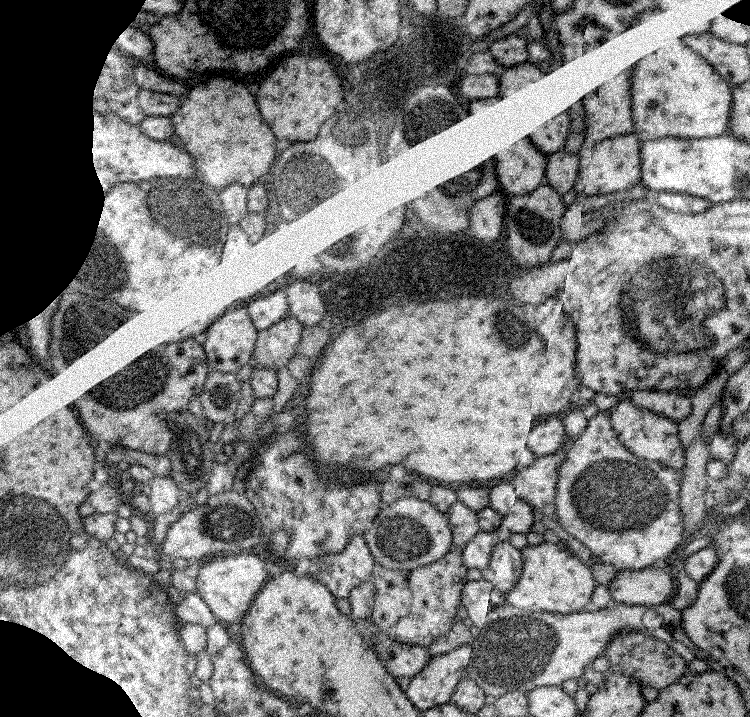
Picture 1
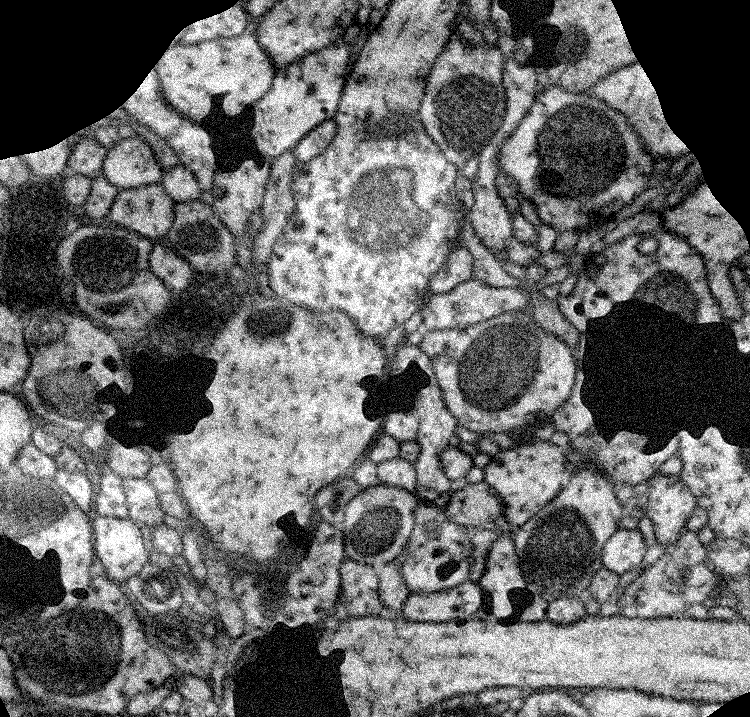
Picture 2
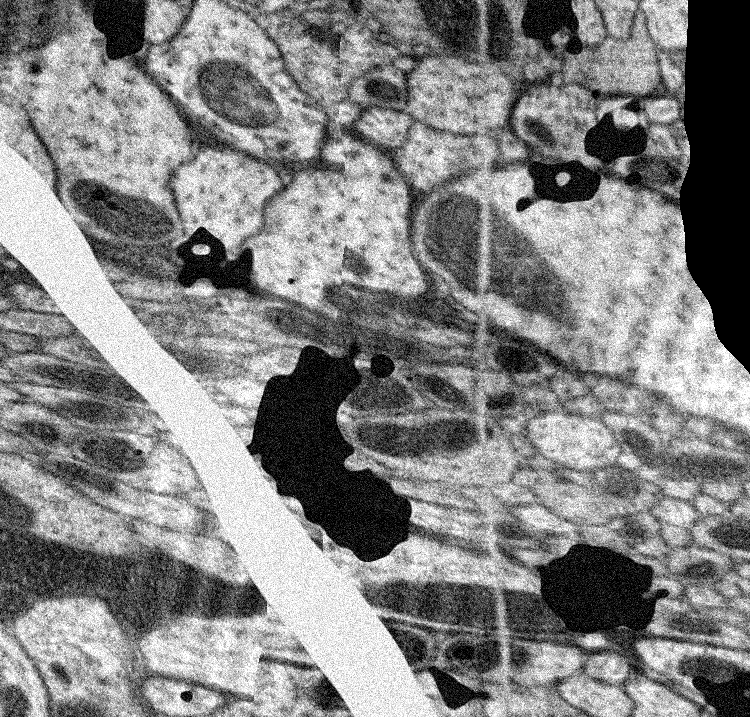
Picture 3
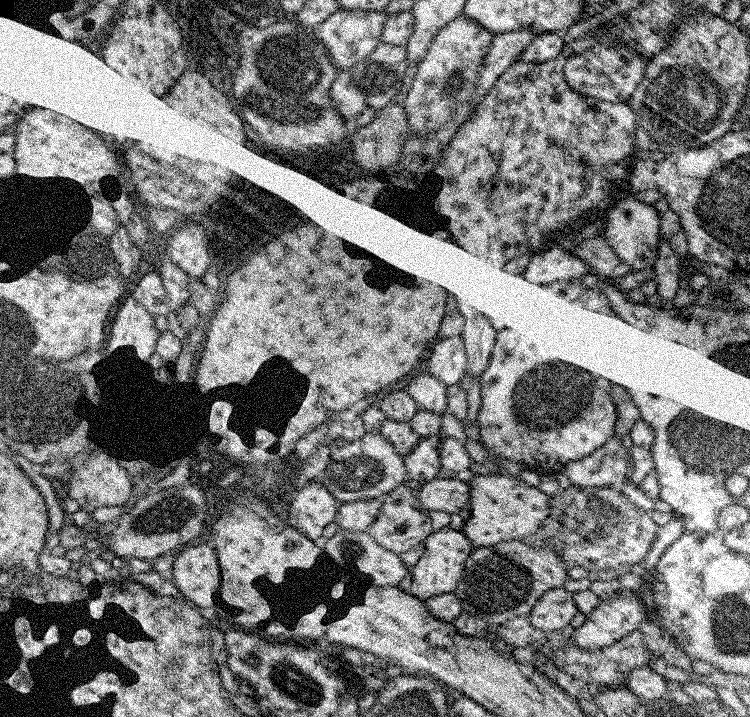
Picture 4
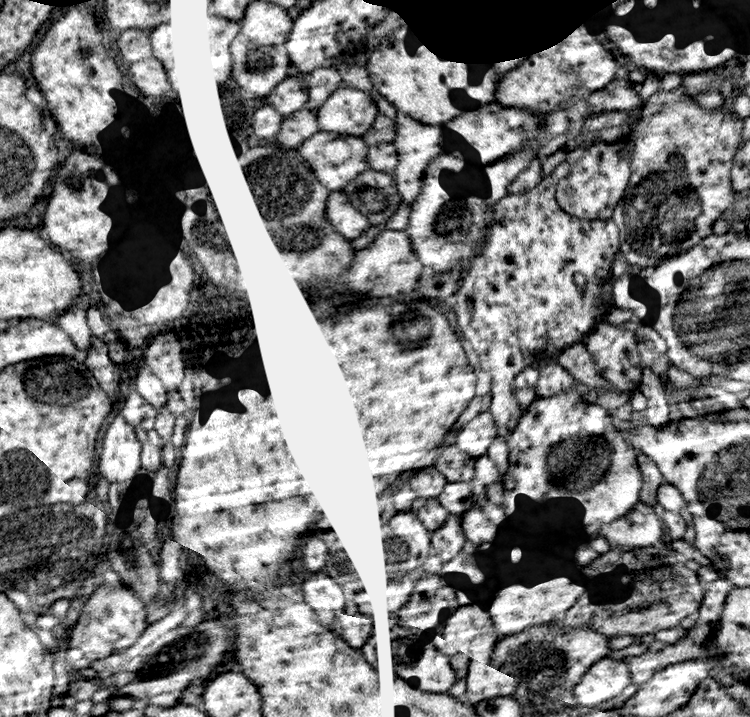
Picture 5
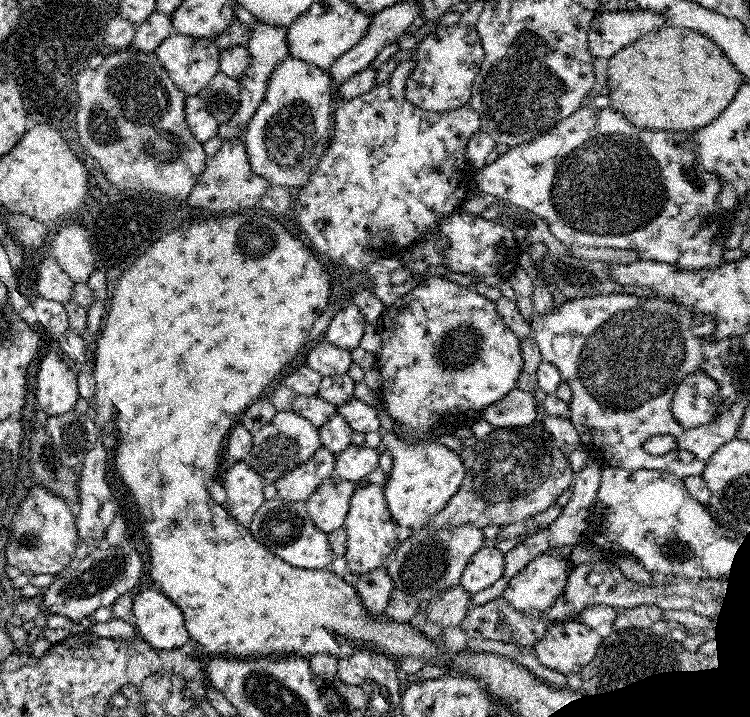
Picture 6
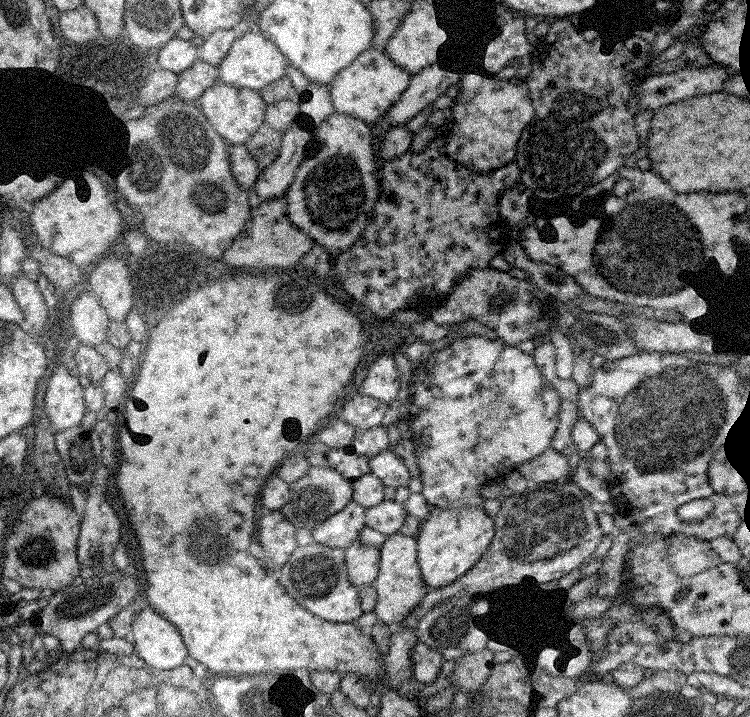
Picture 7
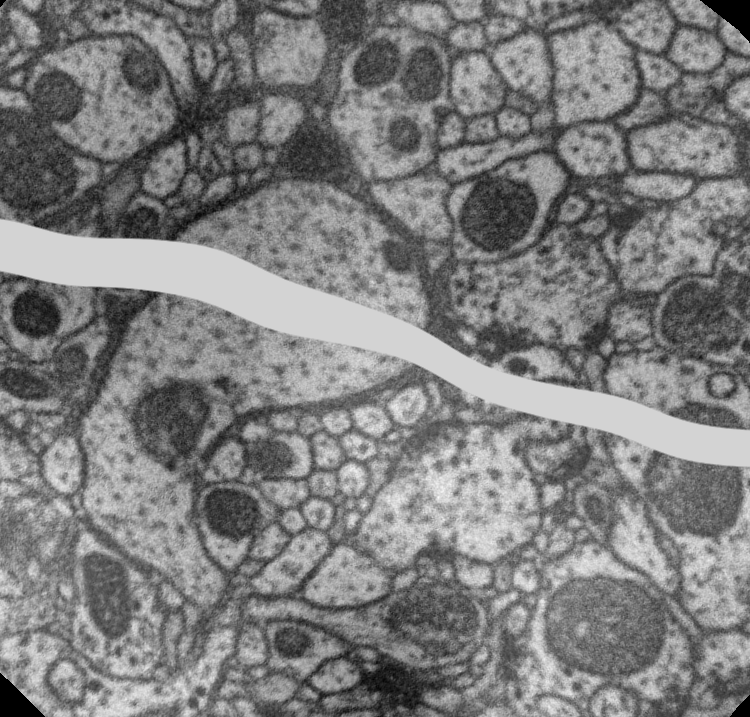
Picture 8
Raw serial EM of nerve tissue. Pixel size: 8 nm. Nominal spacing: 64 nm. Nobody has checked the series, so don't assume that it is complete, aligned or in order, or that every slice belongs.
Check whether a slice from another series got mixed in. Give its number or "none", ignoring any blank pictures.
3

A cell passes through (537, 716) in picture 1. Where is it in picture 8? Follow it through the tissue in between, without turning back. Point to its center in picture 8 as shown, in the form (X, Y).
(340, 676)

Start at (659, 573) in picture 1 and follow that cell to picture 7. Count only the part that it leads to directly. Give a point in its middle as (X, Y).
(548, 468)

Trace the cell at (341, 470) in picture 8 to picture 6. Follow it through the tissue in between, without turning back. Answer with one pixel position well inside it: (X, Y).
(362, 418)

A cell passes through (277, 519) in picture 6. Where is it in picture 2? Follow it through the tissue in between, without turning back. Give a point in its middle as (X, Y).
(463, 603)

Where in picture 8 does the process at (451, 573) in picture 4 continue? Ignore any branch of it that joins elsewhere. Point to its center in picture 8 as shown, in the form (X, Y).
(284, 577)

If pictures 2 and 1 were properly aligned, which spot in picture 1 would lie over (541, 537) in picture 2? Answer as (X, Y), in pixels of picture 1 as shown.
(506, 629)

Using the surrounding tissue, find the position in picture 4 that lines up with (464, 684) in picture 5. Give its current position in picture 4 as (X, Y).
(409, 579)

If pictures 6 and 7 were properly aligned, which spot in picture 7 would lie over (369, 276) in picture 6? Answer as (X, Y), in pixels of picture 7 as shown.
(409, 331)

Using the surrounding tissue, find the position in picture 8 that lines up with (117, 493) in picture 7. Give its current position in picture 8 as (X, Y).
(132, 326)

